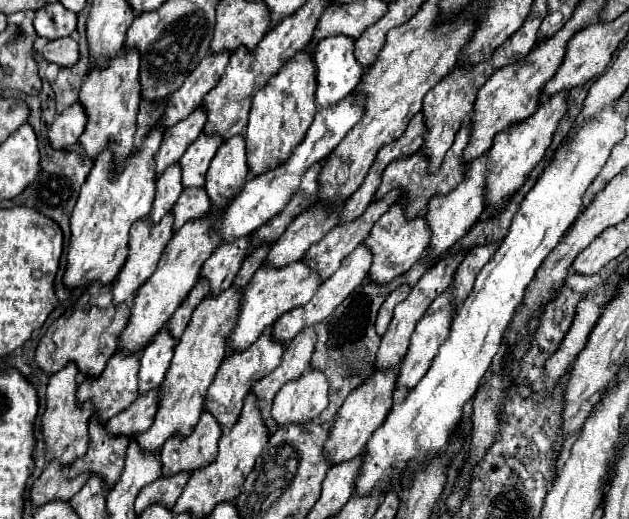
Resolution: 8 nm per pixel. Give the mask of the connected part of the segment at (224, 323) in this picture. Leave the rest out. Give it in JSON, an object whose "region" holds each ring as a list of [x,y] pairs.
{"region":[[[228,288],[222,296],[204,298],[194,310],[188,328],[182,338],[174,346],[174,356],[170,362],[170,370],[162,382],[162,392],[158,394],[158,410],[152,426],[136,434],[136,442],[144,452],[158,452],[162,444],[172,436],[190,436],[194,424],[198,422],[206,398],[206,390],[212,384],[224,356],[226,356],[226,336],[234,326],[234,316],[238,314],[238,300],[242,300],[242,292]]]}

